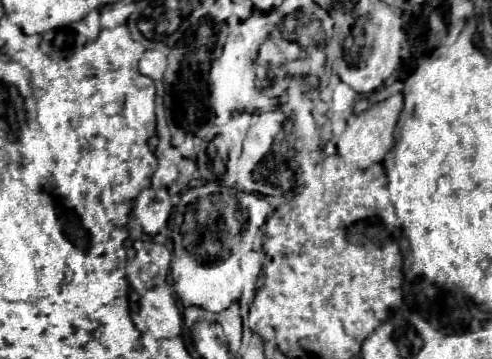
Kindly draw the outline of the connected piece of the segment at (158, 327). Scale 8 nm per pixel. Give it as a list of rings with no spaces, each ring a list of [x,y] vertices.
[[[163,286],[147,288],[139,300],[141,318],[147,324],[147,330],[153,338],[173,338],[181,332],[181,314],[173,300],[171,290]]]

